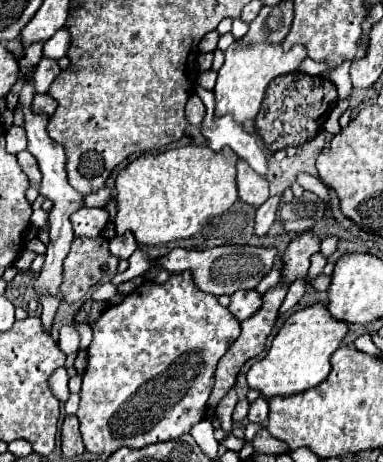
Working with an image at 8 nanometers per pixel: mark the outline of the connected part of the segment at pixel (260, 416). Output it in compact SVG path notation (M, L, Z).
M257 398L251 408L249 408L249 414L247 414L247 420L249 422L257 422L257 424L265 424L269 418L269 400L267 398Z

